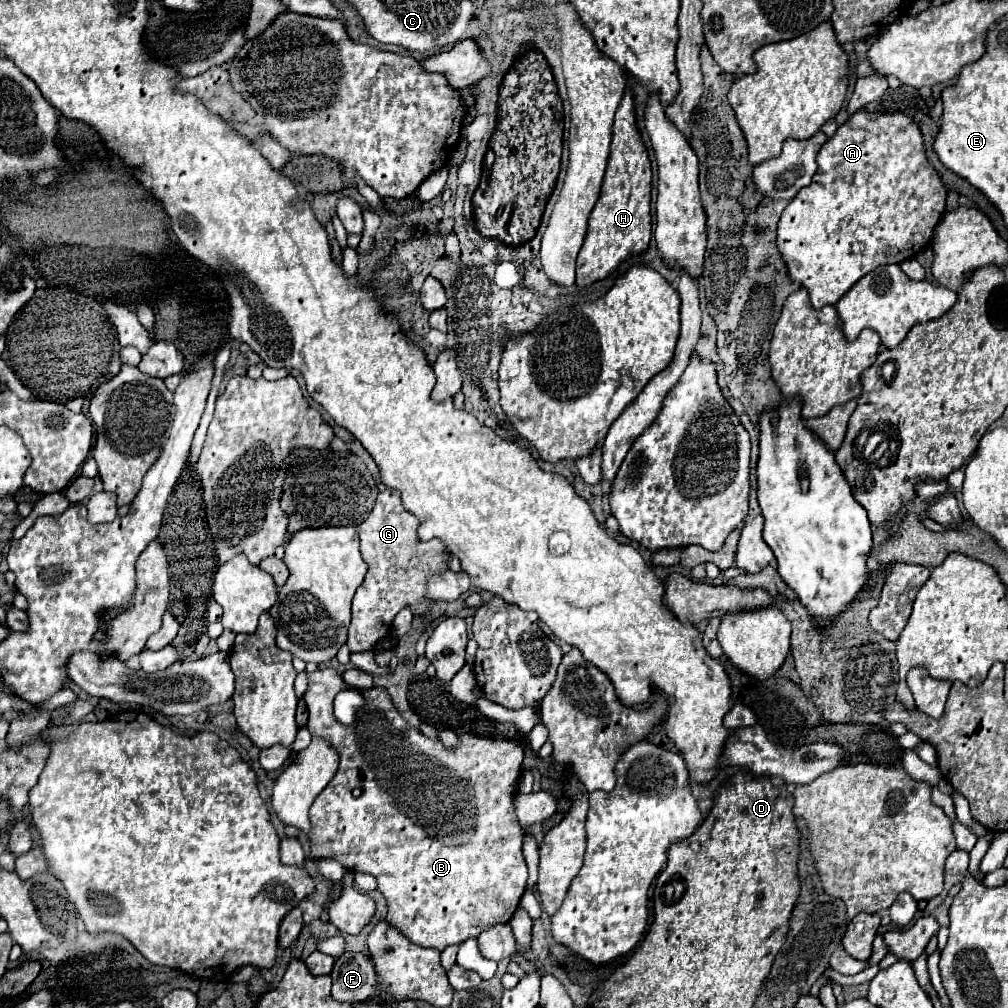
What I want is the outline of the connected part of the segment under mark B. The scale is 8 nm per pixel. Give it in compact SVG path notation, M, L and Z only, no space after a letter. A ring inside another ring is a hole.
M334 668L308 674L308 690L304 694L310 712L308 730L312 736L330 742L340 756L330 786L324 788L310 808L312 858L334 858L352 872L372 874L388 902L390 924L422 948L444 950L470 936L480 936L494 924L508 922L528 880L526 862L520 856L520 826L510 816L524 756L522 748L512 740L462 734L456 750L446 750L442 742L426 738L416 728L408 728L386 688L366 690L368 704L358 716L358 726L346 728L332 714L332 700L344 688L346 682Z

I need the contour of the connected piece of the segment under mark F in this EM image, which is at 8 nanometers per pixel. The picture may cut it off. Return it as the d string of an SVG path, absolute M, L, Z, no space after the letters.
M344 952L336 958L332 976L332 998L336 1002L364 1002L374 996L374 966L368 956Z

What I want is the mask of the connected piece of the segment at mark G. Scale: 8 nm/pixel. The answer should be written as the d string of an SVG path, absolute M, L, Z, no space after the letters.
M384 490L378 494L374 510L370 516L358 526L360 532L360 552L364 562L368 564L366 578L362 586L356 590L352 602L352 622L348 628L348 648L352 652L370 650L376 642L390 630L394 616L406 604L412 606L416 616L430 614L428 598L424 596L426 576L438 574L446 570L444 554L448 552L446 546L438 542L420 542L416 536L418 520L410 514L396 490Z

